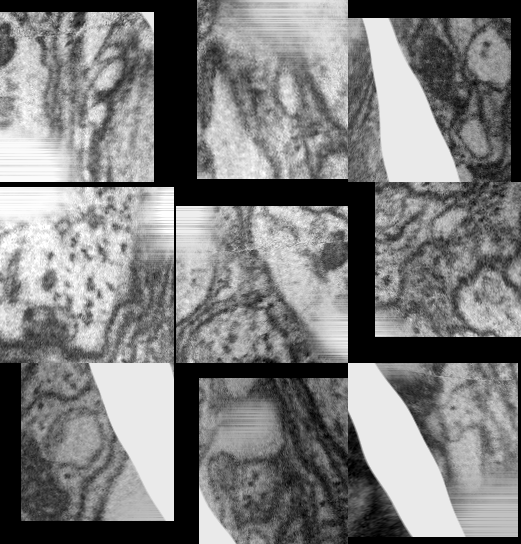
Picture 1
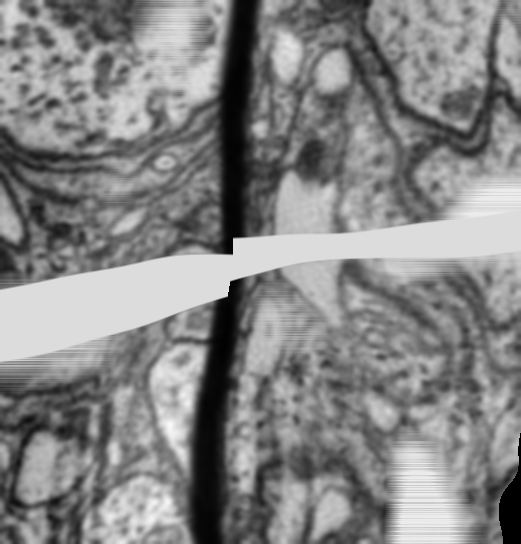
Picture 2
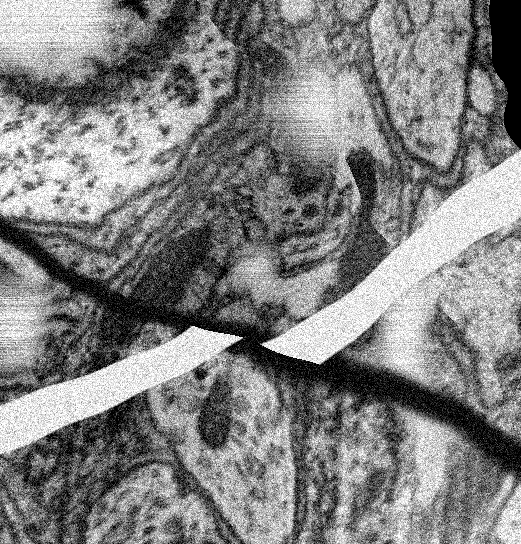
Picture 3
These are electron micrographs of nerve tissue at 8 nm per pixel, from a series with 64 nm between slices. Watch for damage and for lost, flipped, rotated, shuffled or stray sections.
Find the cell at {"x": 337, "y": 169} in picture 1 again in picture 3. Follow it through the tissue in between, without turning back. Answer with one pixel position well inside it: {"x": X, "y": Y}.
{"x": 479, "y": 286}

